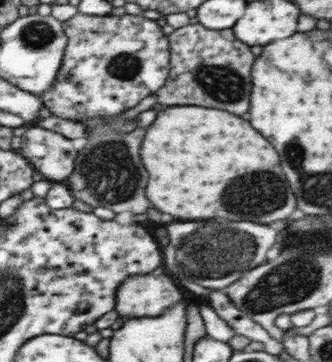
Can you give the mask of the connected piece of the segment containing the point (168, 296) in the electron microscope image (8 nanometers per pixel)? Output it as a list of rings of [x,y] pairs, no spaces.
[[[148,273],[130,276],[120,284],[114,310],[126,319],[160,316],[180,300],[180,290],[170,278]]]

